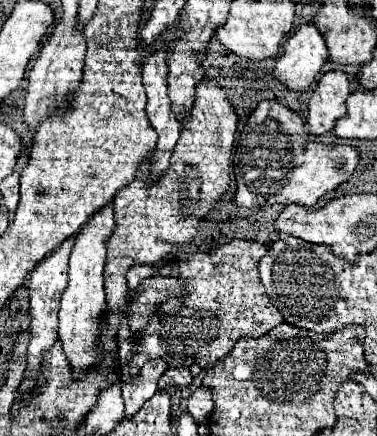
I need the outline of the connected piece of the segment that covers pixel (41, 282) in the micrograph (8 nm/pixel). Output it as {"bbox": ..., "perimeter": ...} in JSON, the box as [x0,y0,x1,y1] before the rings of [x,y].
{"bbox":[21,236,75,394],"perimeter":[[[75,236],[67,238],[61,248],[53,254],[49,254],[43,262],[37,264],[37,268],[31,272],[31,290],[29,290],[29,314],[31,314],[31,340],[29,340],[29,348],[27,348],[27,370],[25,370],[25,380],[21,382],[21,392],[27,394],[33,390],[33,384],[37,384],[37,376],[39,376],[39,368],[41,368],[41,356],[43,352],[47,352],[55,342],[57,342],[57,312],[59,312],[59,300],[61,294],[67,286],[67,262],[69,262],[69,254],[73,248]]]}

